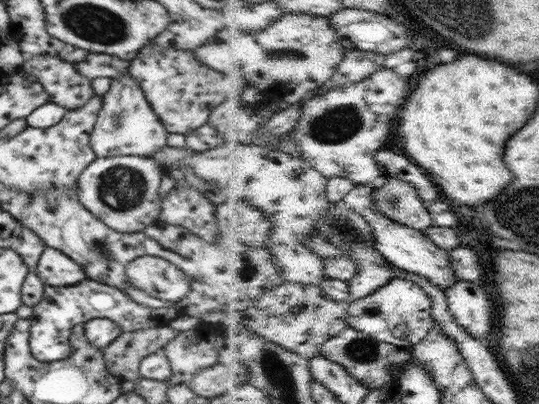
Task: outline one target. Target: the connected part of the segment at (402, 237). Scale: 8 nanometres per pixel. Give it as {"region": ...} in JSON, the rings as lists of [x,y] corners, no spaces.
{"region":[[[377,184],[357,185],[343,202],[349,208],[355,208],[357,212],[371,222],[371,226],[375,228],[375,240],[378,242],[376,244],[377,250],[383,252],[383,255],[387,256],[387,259],[396,267],[413,271],[417,275],[423,275],[423,277],[431,279],[443,291],[447,292],[451,287],[455,287],[455,283],[458,283],[461,279],[457,279],[457,272],[453,268],[451,251],[439,247],[426,231],[399,223],[399,221],[387,217],[387,214],[383,211],[379,211],[379,207],[375,203]]]}

